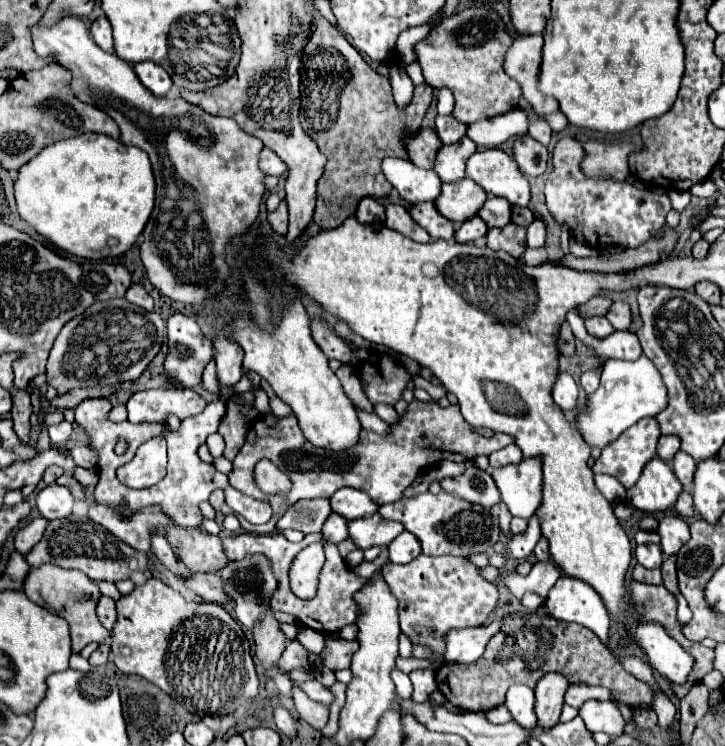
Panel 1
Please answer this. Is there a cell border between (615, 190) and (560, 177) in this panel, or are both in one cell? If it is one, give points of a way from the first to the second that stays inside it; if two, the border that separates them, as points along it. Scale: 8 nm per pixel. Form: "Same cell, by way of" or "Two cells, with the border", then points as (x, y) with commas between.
Same cell, by way of (604, 184), (564, 182)

